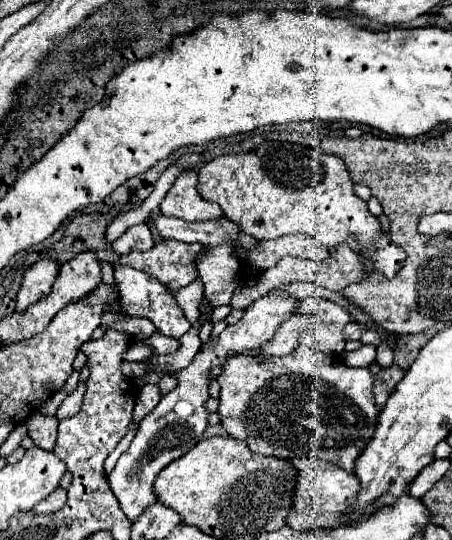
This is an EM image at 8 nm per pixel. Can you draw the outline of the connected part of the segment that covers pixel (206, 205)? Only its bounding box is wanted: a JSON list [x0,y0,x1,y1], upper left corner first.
[161,172,223,222]

